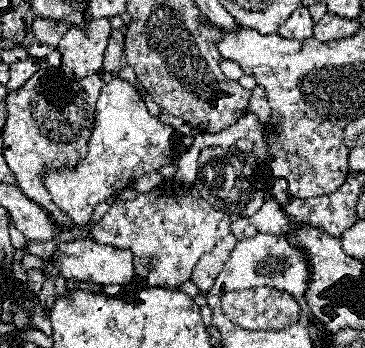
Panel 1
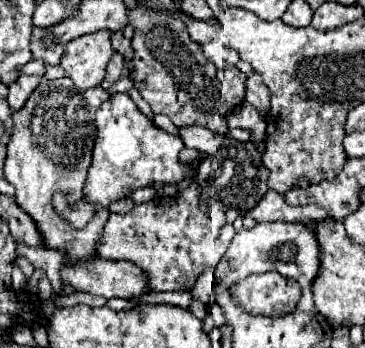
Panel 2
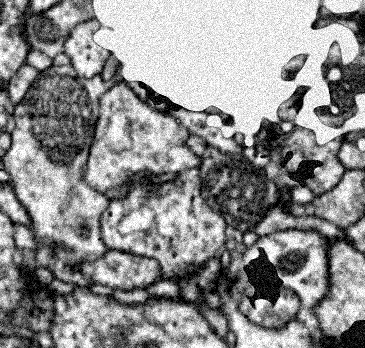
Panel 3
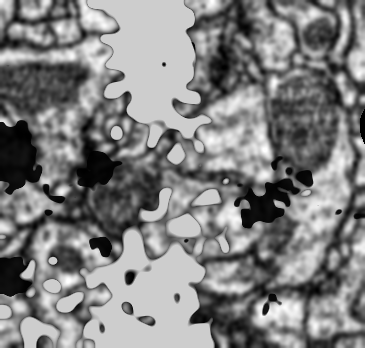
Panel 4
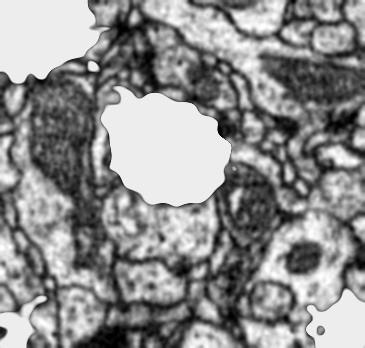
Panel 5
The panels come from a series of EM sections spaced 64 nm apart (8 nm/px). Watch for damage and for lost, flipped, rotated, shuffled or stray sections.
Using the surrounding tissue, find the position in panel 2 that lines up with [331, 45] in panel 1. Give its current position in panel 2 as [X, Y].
[331, 33]

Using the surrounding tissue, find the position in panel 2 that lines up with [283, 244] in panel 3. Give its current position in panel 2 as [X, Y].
[283, 232]

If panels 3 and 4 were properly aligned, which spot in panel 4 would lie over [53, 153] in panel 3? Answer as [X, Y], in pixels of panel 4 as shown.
[311, 153]

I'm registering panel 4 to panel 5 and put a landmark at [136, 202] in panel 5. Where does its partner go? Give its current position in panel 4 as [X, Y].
[228, 202]

